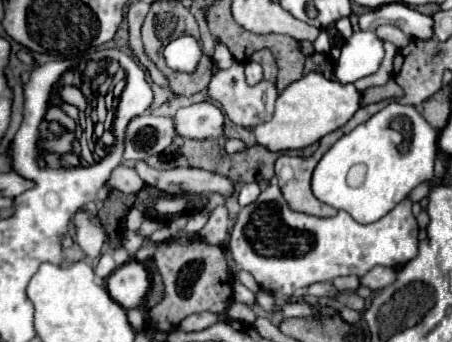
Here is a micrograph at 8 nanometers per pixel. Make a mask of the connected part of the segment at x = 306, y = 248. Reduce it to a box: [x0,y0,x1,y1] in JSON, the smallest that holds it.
[229,184,419,296]

